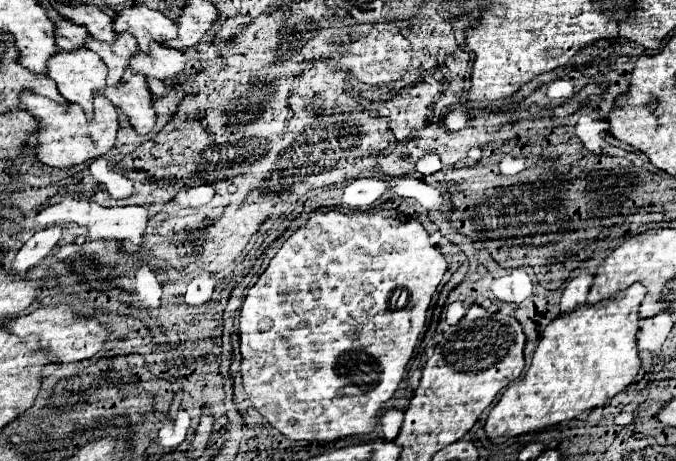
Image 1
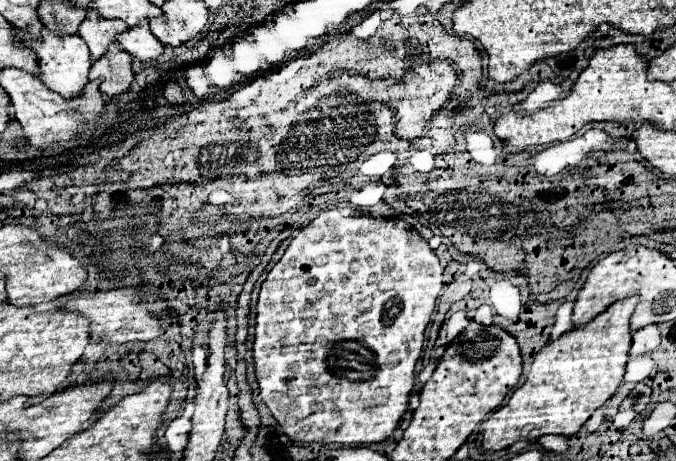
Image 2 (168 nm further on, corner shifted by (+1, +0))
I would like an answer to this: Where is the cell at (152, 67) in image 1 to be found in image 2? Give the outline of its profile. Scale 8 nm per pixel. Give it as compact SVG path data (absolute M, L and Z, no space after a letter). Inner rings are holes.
M146 21L136 25L136 29L128 29L118 37L118 43L126 53L140 61L156 61L164 53L164 45L152 35Z

